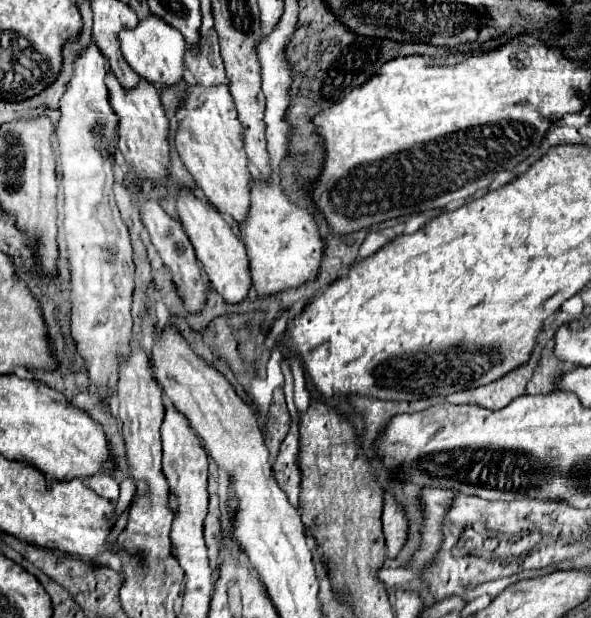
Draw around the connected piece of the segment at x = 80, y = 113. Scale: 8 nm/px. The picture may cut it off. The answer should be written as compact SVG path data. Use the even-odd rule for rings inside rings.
M95 42L81 50L73 64L73 76L67 84L65 94L59 100L59 122L57 122L57 138L59 138L59 172L61 172L61 190L63 190L63 220L59 238L65 242L67 260L71 266L71 336L75 342L77 352L85 360L89 384L95 388L95 398L109 406L111 398L115 396L113 384L119 378L119 366L131 354L129 340L131 340L131 294L133 294L133 250L129 242L127 226L121 218L121 212L115 202L113 194L113 164L111 160L103 158L101 152L95 148L95 140L91 136L91 128L99 126L103 136L107 138L109 146L115 148L115 128L117 116L109 106L109 92L103 82L105 78L105 58Z

